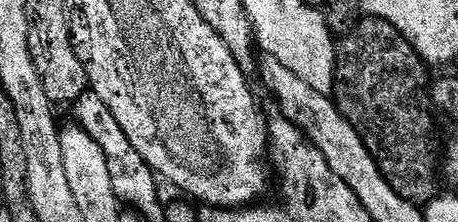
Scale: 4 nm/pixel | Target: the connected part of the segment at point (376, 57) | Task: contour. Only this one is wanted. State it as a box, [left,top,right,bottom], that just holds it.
[336,19,438,206]

